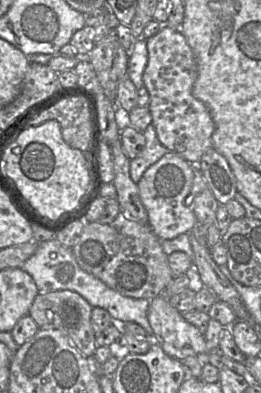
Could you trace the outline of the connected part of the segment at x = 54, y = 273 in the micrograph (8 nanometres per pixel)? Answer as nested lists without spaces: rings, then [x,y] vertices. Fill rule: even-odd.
[[[57,239],[39,243],[36,252],[23,263],[21,269],[33,278],[39,293],[46,294],[60,290],[74,291],[93,308],[100,307],[107,310],[115,321],[137,323],[152,336],[153,341],[153,331],[147,317],[150,300],[126,297],[85,272],[78,265],[72,248],[64,246]]]

